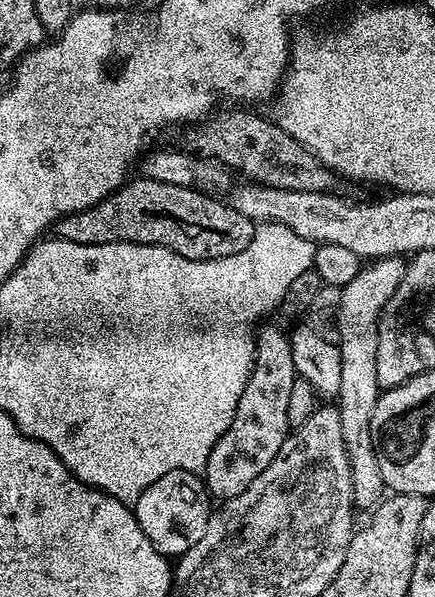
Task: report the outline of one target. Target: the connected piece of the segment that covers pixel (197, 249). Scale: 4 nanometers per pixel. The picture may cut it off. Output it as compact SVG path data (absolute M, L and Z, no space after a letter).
M152 177L145 179L130 178L124 187L112 191L106 199L91 205L74 215L64 215L55 224L55 235L58 239L75 241L79 245L99 245L100 243L138 243L171 249L179 253L179 257L188 259L218 259L243 253L247 245L251 245L253 220L243 217L239 209L235 209L224 198L207 195L196 191L194 187L167 185L163 181L155 181Z

